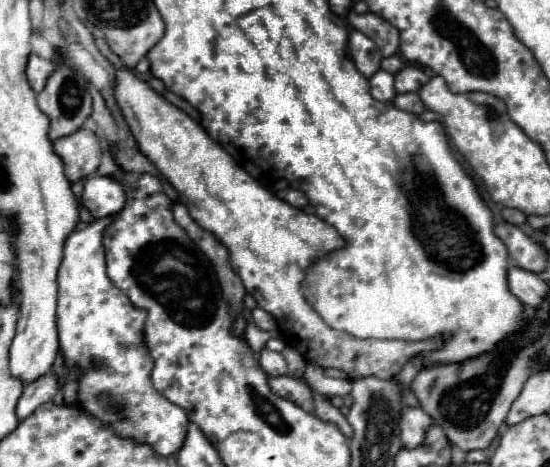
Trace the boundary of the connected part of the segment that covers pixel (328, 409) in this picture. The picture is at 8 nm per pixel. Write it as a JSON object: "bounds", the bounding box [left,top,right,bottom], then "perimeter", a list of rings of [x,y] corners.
{"bounds":[313,391,351,437],"perimeter":[[[313,391],[313,401],[315,401],[315,415],[319,419],[335,423],[345,437],[351,437],[351,425],[347,423],[345,415],[335,405],[331,405],[331,401],[327,397],[323,397],[323,395],[319,395],[319,393]]]}

